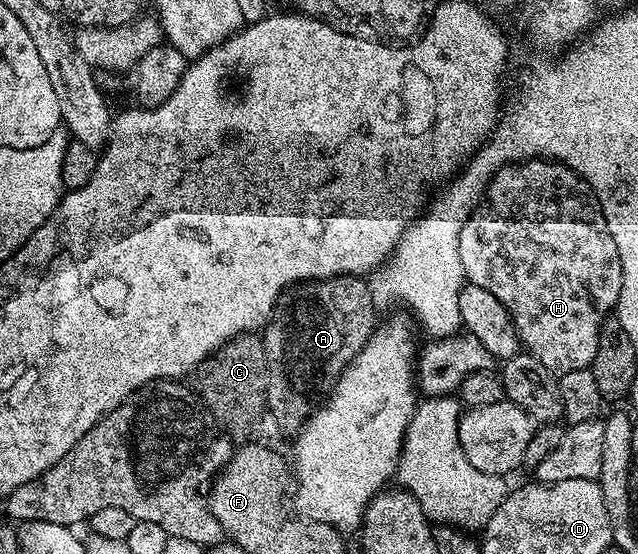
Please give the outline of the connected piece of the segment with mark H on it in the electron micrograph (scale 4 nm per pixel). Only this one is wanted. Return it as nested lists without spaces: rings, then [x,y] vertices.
[[[540,158],[507,165],[496,172],[482,202],[460,229],[460,265],[469,286],[486,289],[508,308],[521,346],[537,357],[540,365],[561,377],[593,363],[600,325],[618,306],[622,266],[598,198],[571,167]]]

